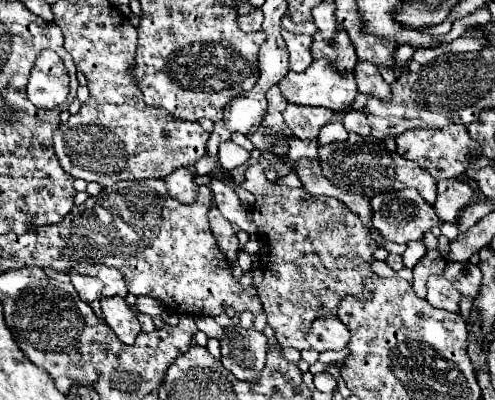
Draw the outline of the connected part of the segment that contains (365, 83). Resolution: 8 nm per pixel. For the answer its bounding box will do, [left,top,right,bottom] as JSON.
[355,61,391,101]

